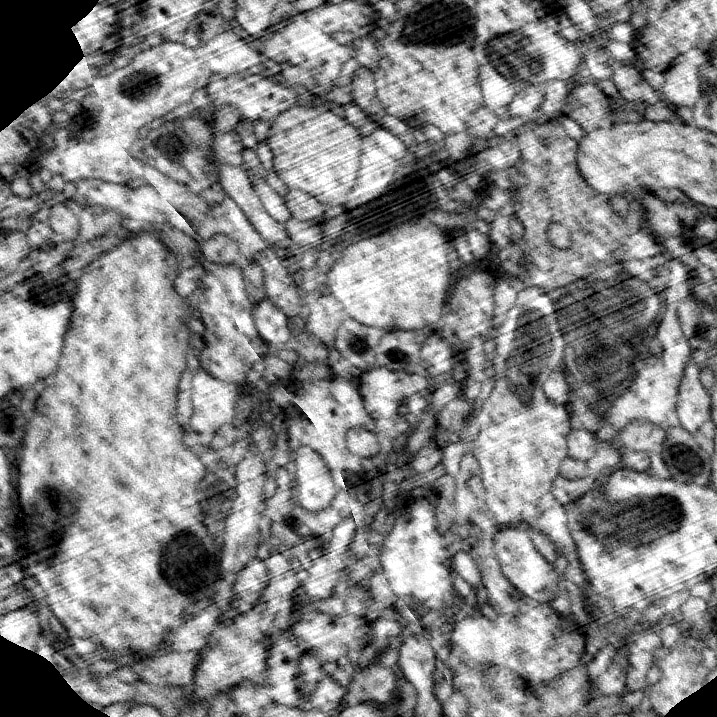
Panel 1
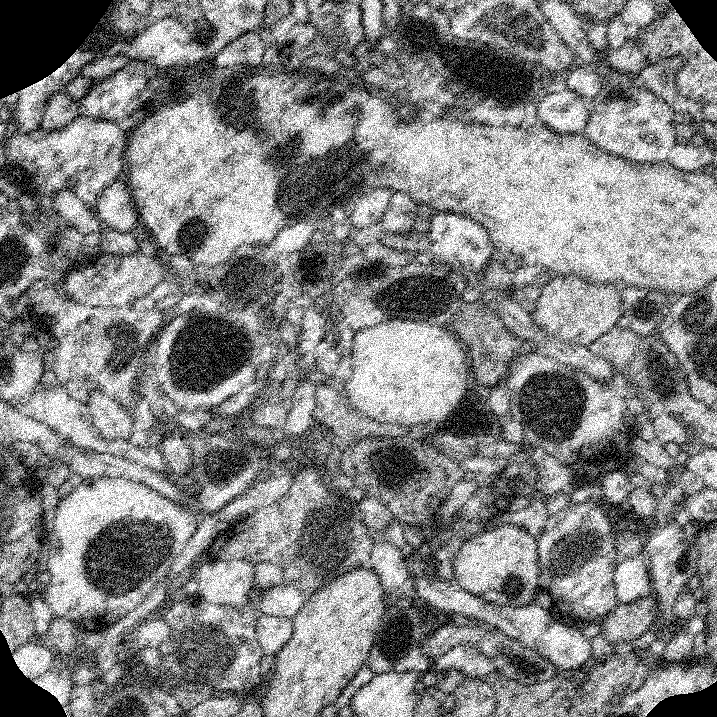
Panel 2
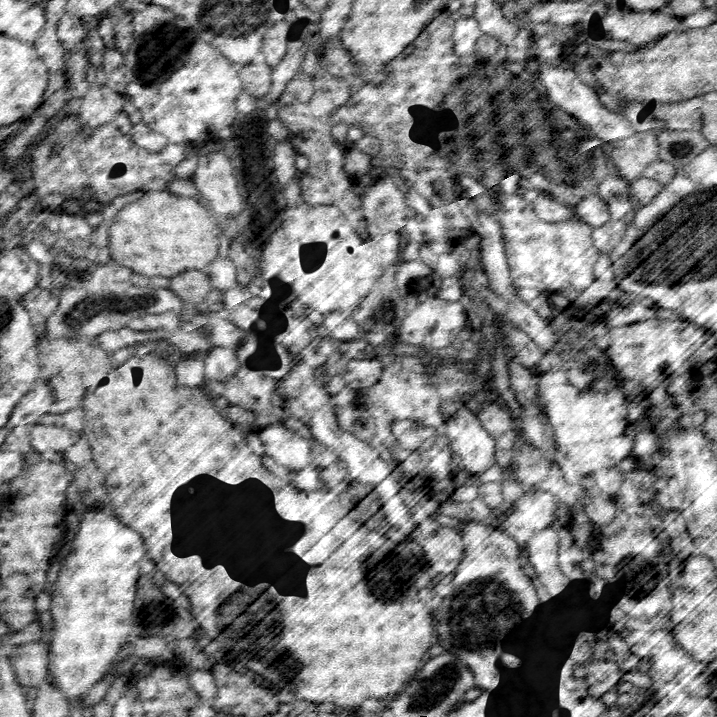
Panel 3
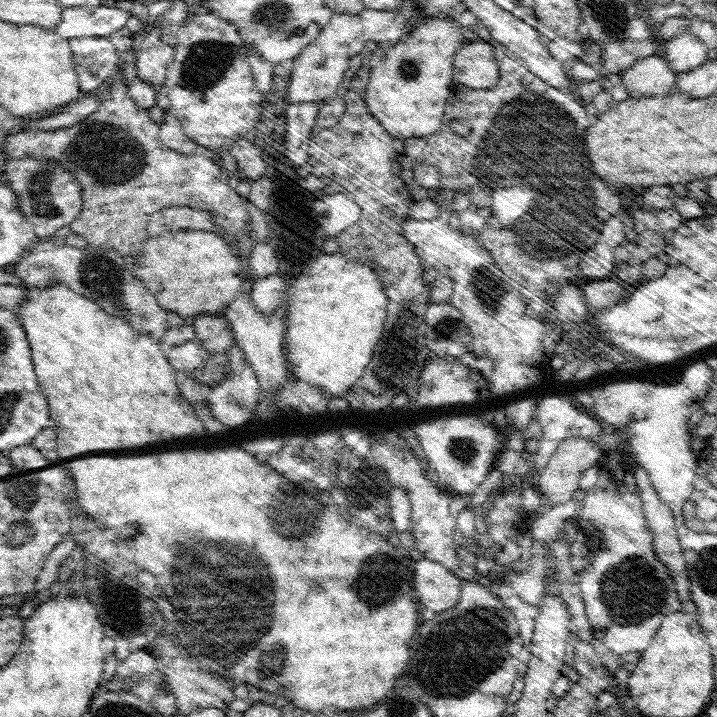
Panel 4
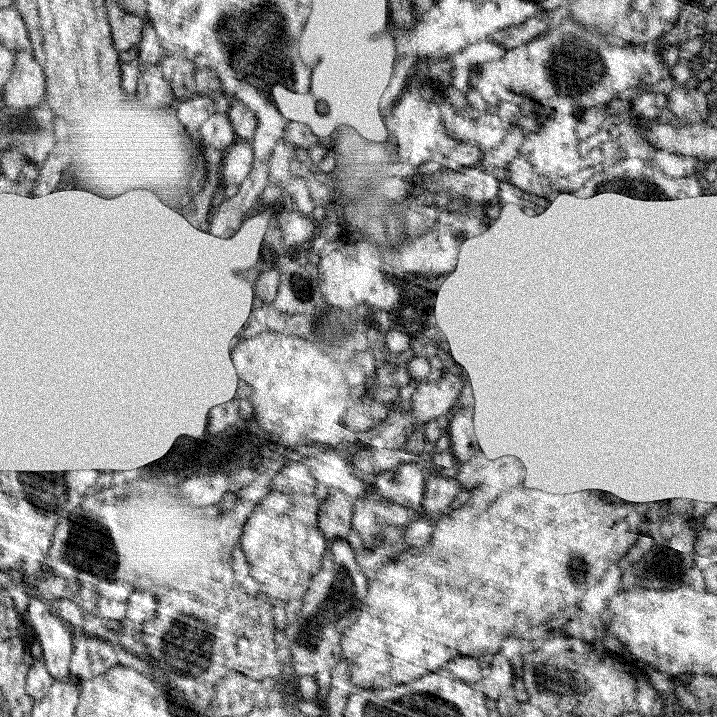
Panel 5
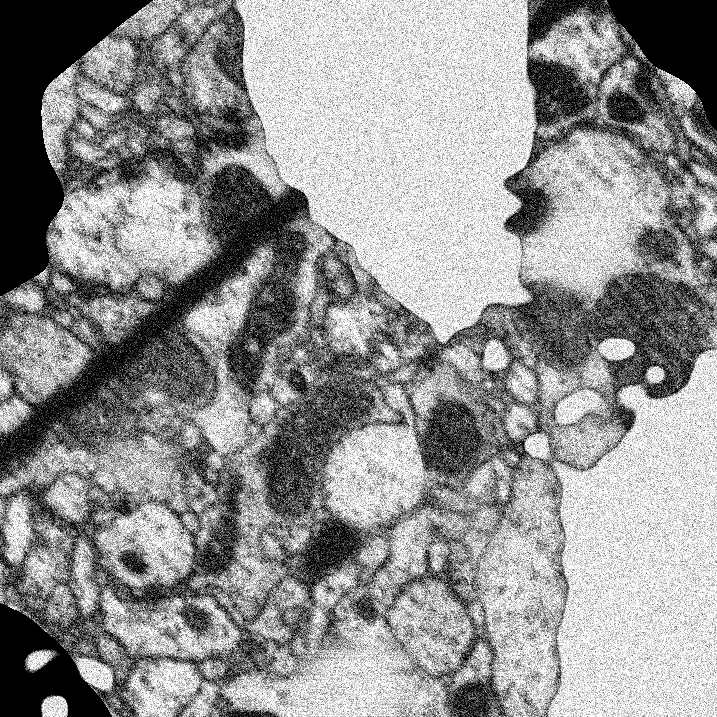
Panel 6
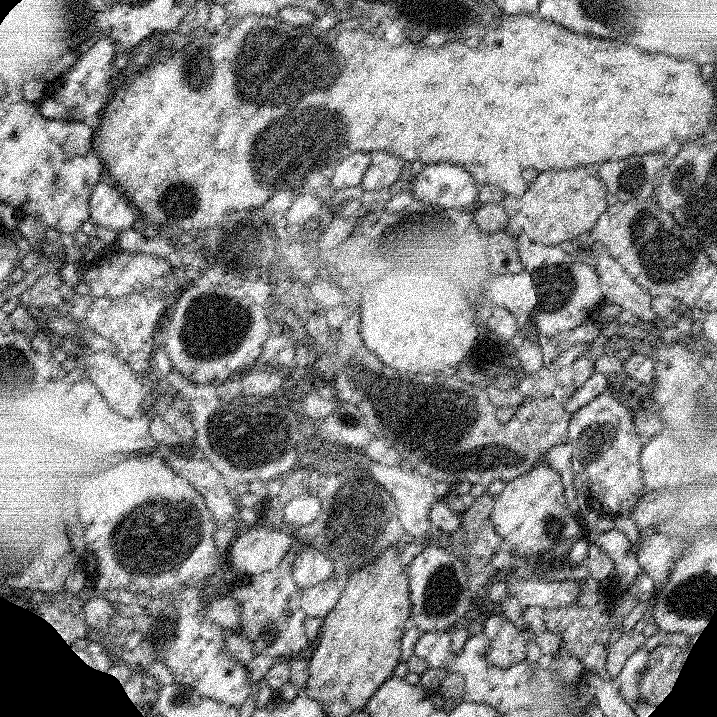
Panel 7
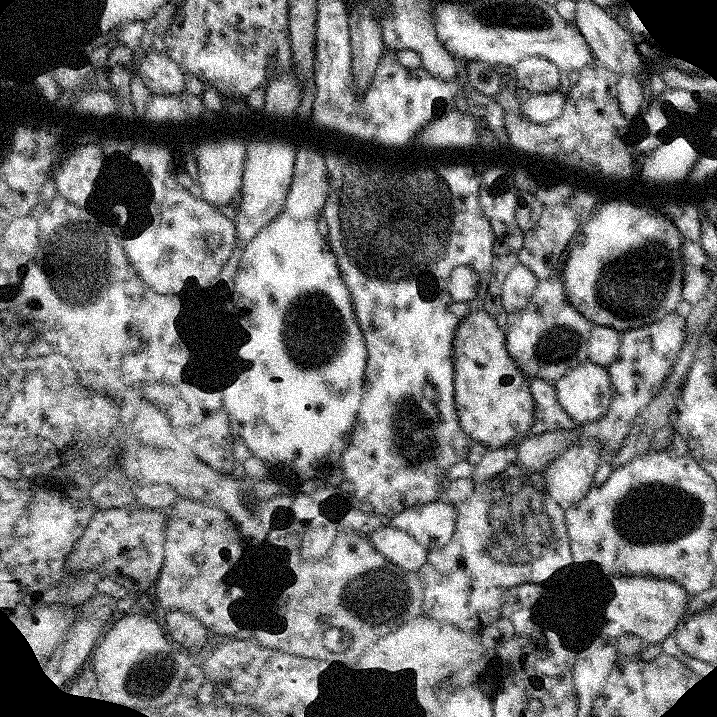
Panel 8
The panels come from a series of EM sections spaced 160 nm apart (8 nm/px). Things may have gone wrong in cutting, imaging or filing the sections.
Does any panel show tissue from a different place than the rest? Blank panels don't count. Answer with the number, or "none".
8

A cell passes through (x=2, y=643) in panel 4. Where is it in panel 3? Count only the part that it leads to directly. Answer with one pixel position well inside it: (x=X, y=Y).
(x=29, y=662)

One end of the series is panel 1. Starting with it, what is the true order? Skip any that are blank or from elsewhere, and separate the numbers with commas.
1, 3, 5, 4, 6, 7, 2

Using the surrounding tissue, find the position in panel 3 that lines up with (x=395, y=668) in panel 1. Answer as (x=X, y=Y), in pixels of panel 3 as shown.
(x=604, y=501)

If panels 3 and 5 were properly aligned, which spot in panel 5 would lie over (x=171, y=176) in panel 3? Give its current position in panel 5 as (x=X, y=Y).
(x=219, y=535)

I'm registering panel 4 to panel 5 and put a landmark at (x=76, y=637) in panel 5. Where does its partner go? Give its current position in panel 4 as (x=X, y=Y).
(x=116, y=43)

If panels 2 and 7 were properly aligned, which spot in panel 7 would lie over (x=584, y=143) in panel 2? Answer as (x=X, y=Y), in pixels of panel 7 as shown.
(x=551, y=36)

